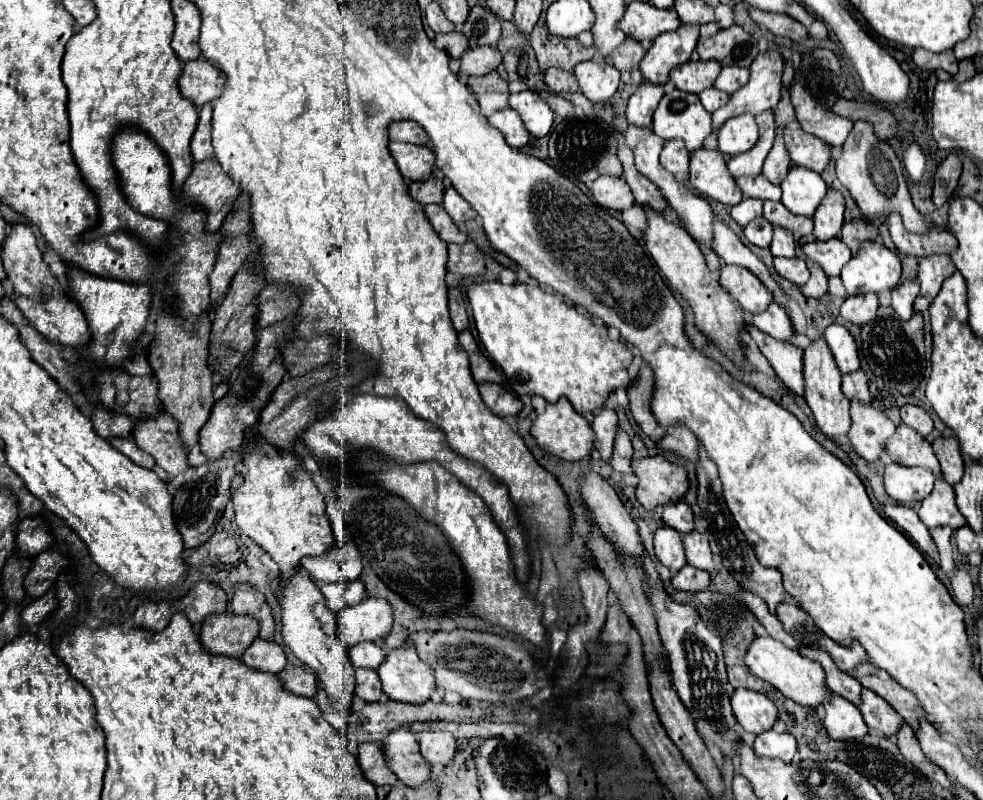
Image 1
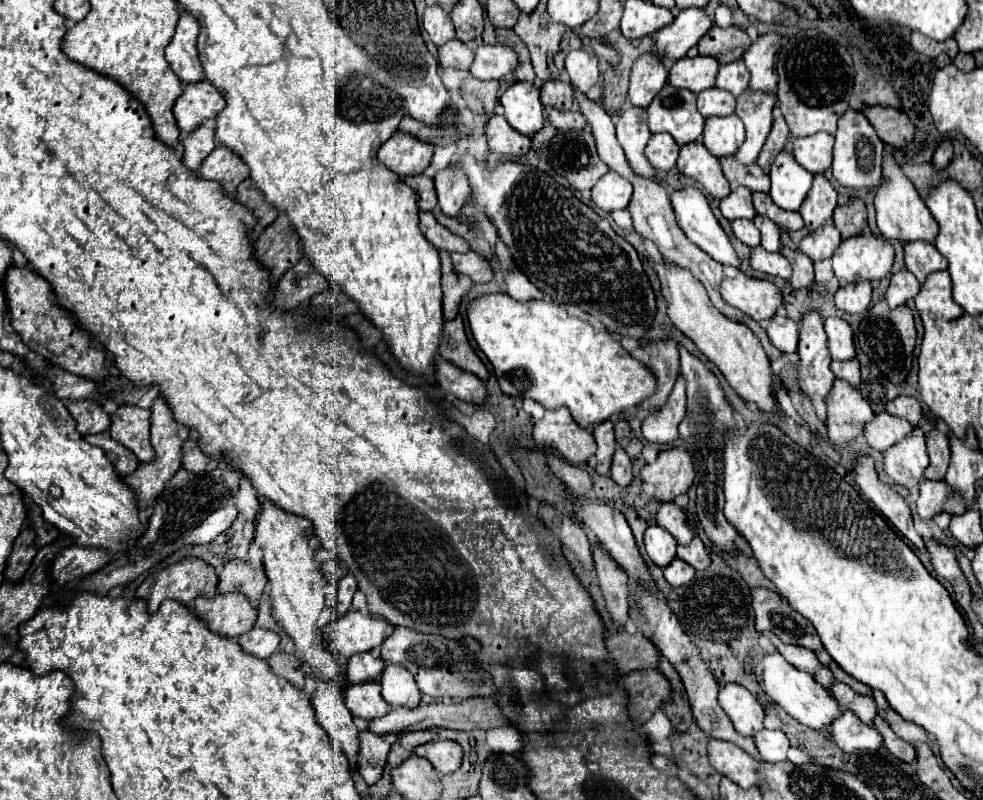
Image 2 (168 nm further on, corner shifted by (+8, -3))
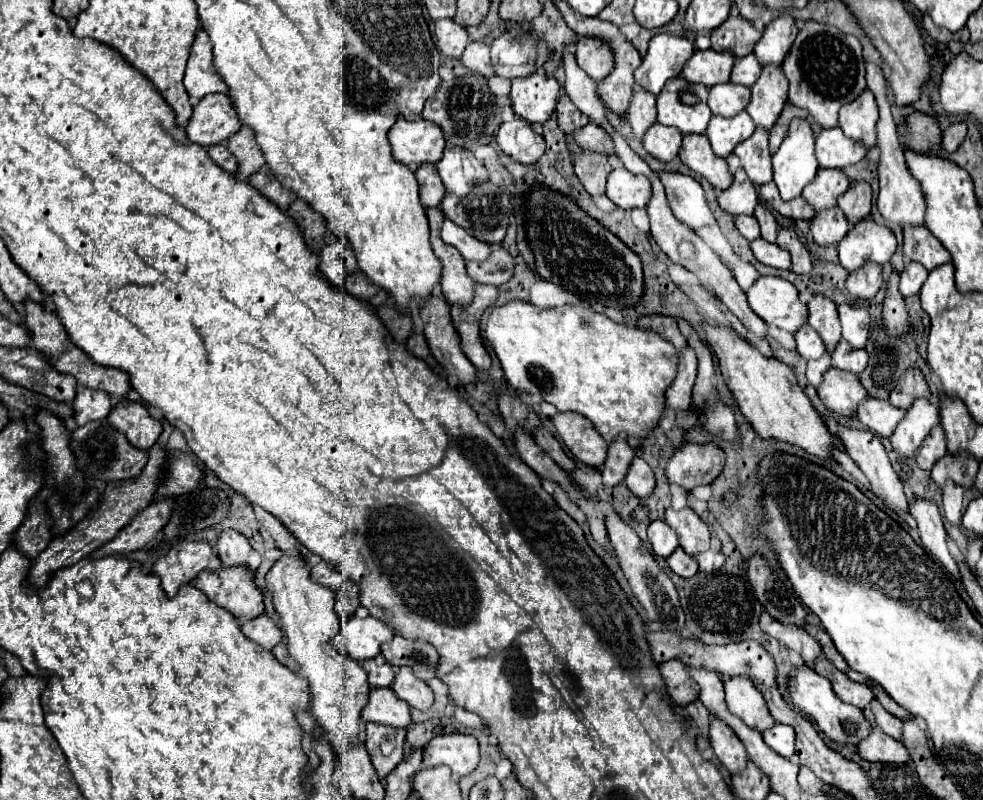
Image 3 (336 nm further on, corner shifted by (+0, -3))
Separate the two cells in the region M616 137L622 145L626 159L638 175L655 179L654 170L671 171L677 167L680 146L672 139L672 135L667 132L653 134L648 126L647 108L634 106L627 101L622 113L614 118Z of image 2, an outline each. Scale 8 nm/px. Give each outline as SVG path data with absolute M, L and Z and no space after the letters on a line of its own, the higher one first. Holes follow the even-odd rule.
M626 101L622 113L614 118L614 121L616 137L632 170L638 175L655 179L655 168L644 155L646 143L651 135L647 108L634 106Z
M667 132L651 133L644 155L655 170L671 171L677 167L680 148Z

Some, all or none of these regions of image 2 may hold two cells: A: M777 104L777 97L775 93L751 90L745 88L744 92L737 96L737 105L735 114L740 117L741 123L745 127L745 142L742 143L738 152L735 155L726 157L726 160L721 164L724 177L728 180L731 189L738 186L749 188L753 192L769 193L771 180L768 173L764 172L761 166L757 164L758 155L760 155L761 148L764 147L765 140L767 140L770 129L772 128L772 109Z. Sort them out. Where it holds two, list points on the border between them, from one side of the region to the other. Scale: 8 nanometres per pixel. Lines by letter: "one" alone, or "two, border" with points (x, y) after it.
A: two, border (735, 154), (742, 163), (756, 161)

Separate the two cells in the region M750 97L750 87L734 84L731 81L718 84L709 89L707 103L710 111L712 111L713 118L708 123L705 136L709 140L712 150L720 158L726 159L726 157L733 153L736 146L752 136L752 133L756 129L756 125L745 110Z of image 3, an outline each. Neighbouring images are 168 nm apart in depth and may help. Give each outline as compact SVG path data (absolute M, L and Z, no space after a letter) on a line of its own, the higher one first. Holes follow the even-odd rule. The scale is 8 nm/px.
M728 81L709 89L707 103L712 115L732 118L746 109L750 97L750 87Z
M742 110L740 114L736 114L732 118L713 115L710 123L708 123L705 136L716 155L726 159L733 153L738 144L752 136L755 129L756 125L748 112Z

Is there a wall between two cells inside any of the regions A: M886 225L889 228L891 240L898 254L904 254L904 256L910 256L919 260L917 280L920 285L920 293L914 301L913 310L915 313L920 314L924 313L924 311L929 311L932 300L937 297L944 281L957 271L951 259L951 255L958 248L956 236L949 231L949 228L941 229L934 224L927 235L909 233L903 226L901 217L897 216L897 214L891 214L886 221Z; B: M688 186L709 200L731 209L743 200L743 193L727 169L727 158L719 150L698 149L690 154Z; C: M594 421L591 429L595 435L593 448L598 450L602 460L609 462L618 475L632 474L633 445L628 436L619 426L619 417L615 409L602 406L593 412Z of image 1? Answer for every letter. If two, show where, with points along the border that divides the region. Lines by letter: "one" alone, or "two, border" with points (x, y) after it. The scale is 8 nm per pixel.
A: two, border (950, 256), (931, 255), (924, 256), (919, 260)
B: one
C: two, border (618, 427), (614, 435), (609, 461)

